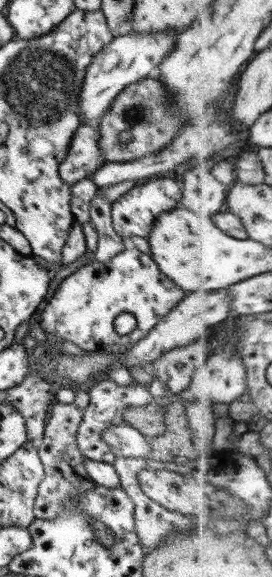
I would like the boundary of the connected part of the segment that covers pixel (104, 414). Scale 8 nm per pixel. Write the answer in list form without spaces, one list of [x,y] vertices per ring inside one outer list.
[[[103,377],[97,382],[89,385],[86,389],[89,397],[87,406],[82,411],[81,420],[76,430],[76,443],[81,455],[90,460],[113,464],[115,456],[101,438],[105,428],[110,424],[119,424],[122,420],[122,410],[126,406],[139,406],[155,403],[149,395],[148,386],[141,385],[137,381],[131,381],[127,386],[119,386],[111,379]]]

